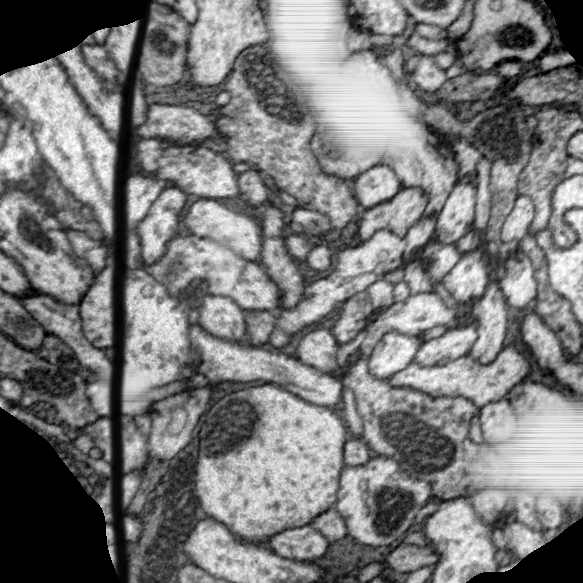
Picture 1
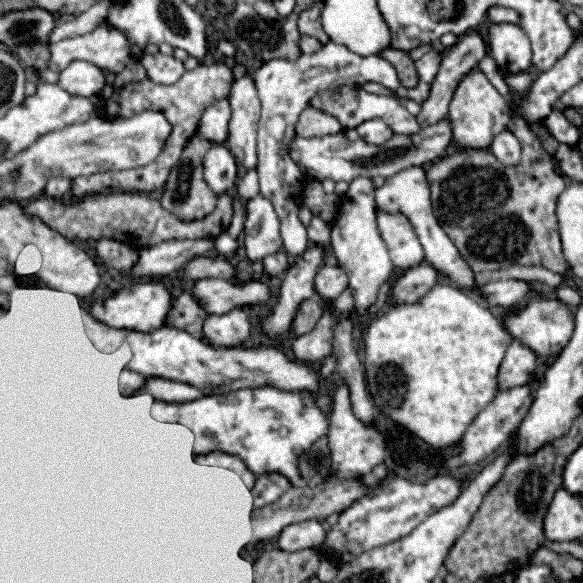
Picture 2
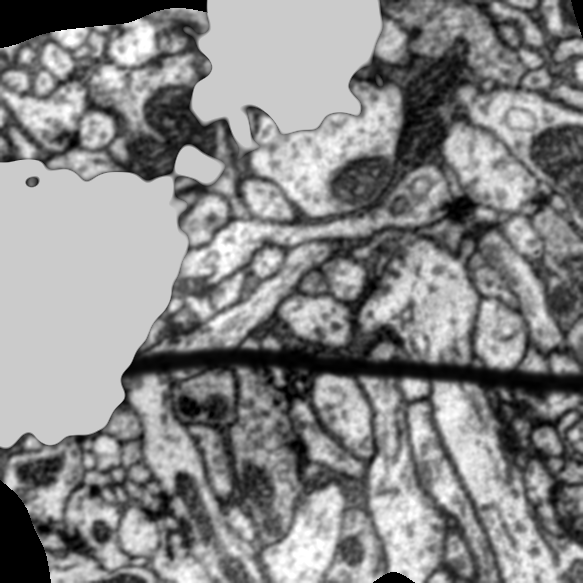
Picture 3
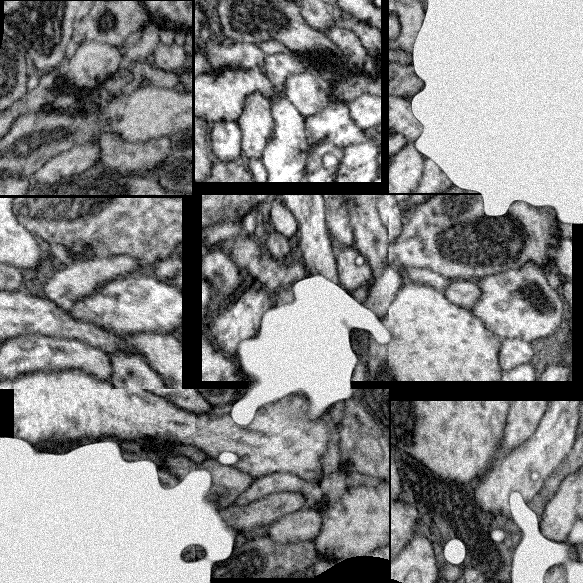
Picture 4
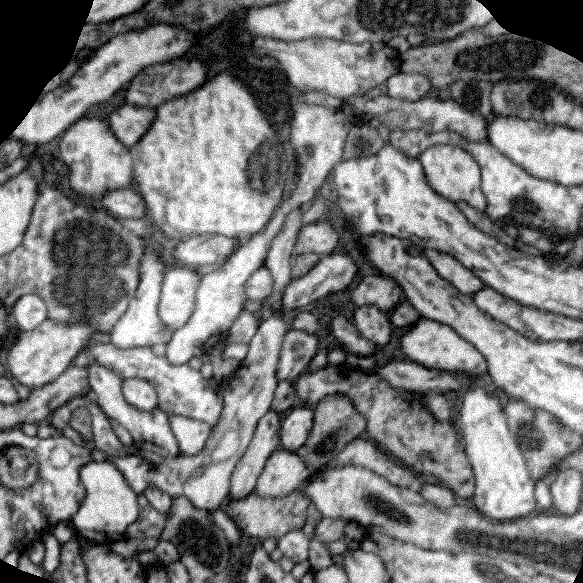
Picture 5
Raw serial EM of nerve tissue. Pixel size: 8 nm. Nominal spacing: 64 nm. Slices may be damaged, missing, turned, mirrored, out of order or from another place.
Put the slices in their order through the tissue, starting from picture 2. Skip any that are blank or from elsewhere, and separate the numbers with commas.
2, 5, 3, 4, 1

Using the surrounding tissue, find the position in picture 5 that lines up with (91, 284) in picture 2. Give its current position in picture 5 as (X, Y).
(468, 393)

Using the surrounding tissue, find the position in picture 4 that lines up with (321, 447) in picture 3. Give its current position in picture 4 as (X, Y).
(90, 269)

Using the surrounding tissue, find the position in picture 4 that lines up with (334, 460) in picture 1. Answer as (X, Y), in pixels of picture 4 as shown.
(451, 315)

